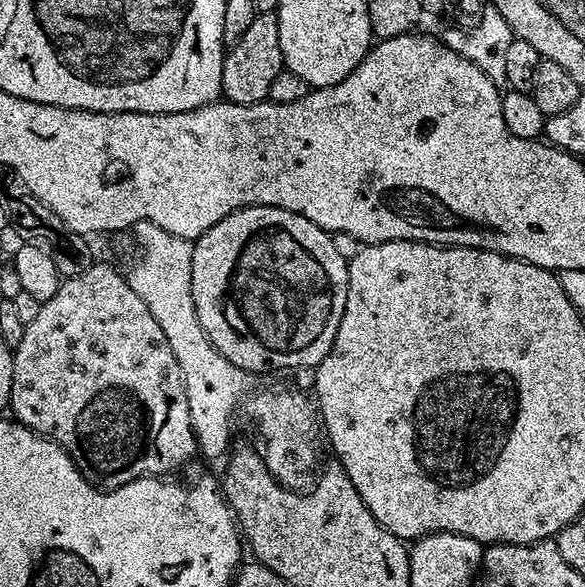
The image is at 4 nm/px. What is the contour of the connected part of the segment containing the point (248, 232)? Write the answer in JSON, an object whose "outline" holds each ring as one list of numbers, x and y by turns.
{"outline":[[241,207,229,213,229,217,217,221,217,225,213,225,213,229,206,231,200,239,194,240,191,270,193,305,197,309,197,321,201,321,201,329,205,329,209,341,221,353,221,357,229,357,233,365,252,373,267,371,270,367,318,367,320,361,329,353,335,340,337,325,341,325,341,313,345,313,348,256,339,252,339,247,334,241,336,242,328,232,313,225,313,221,309,221,304,215,280,207]]}

